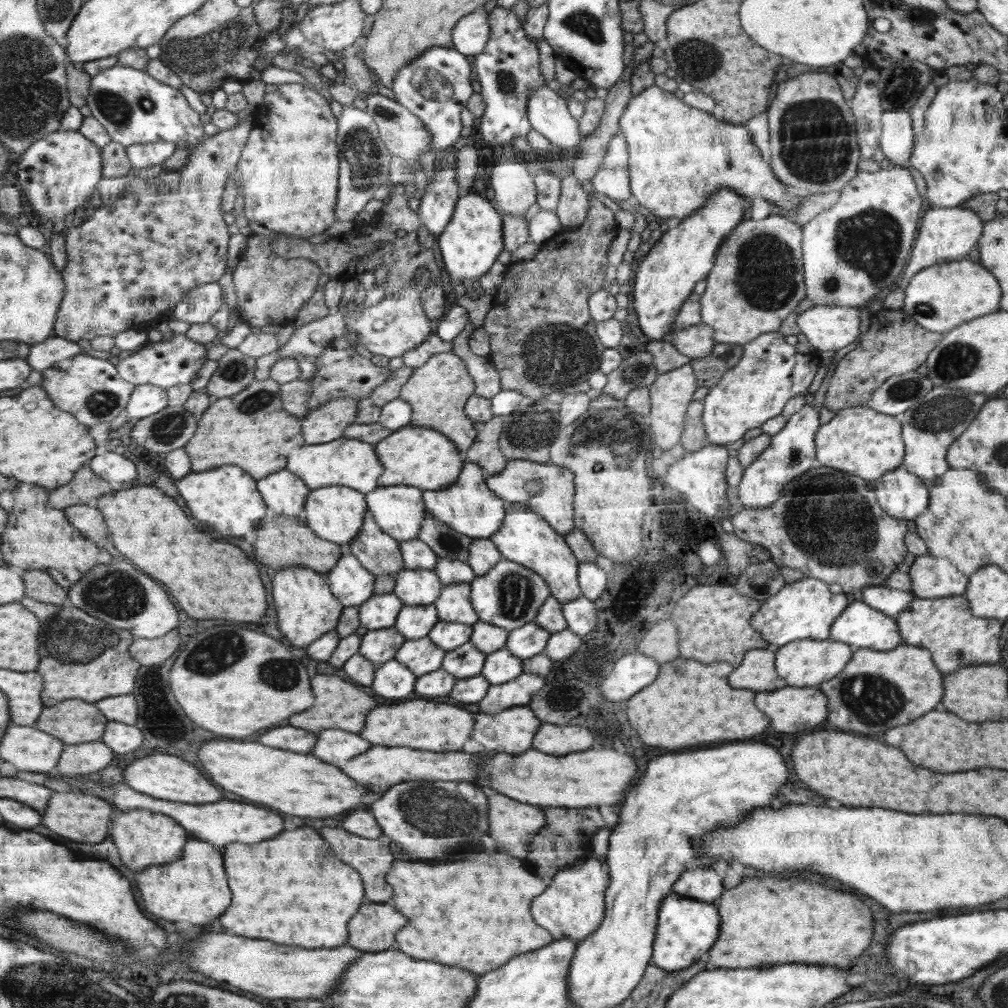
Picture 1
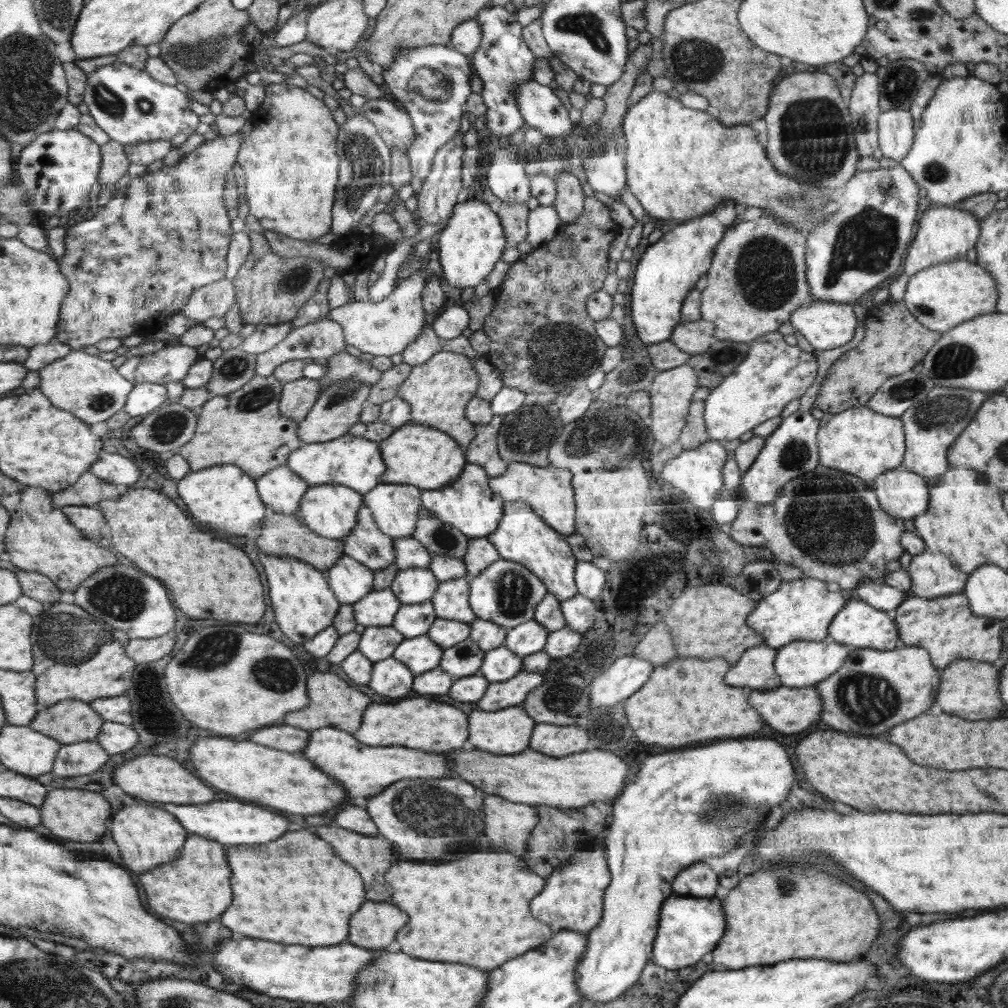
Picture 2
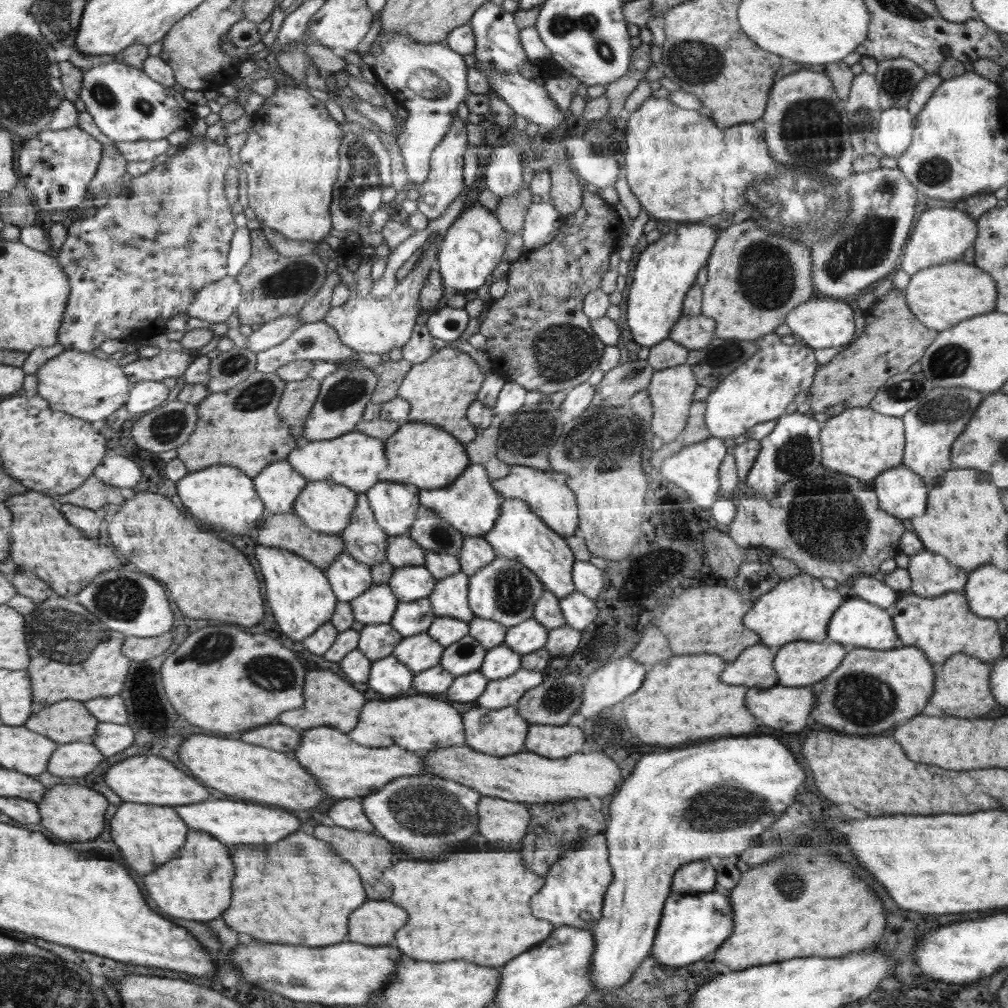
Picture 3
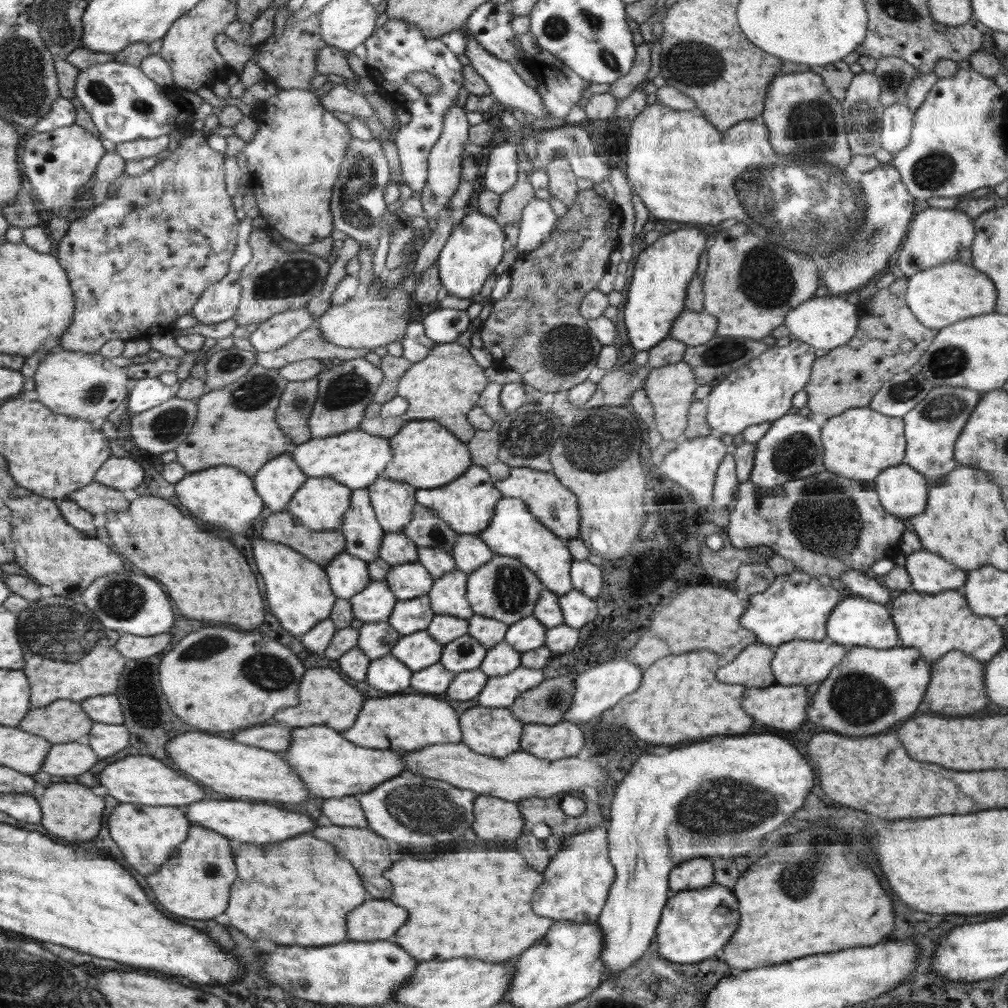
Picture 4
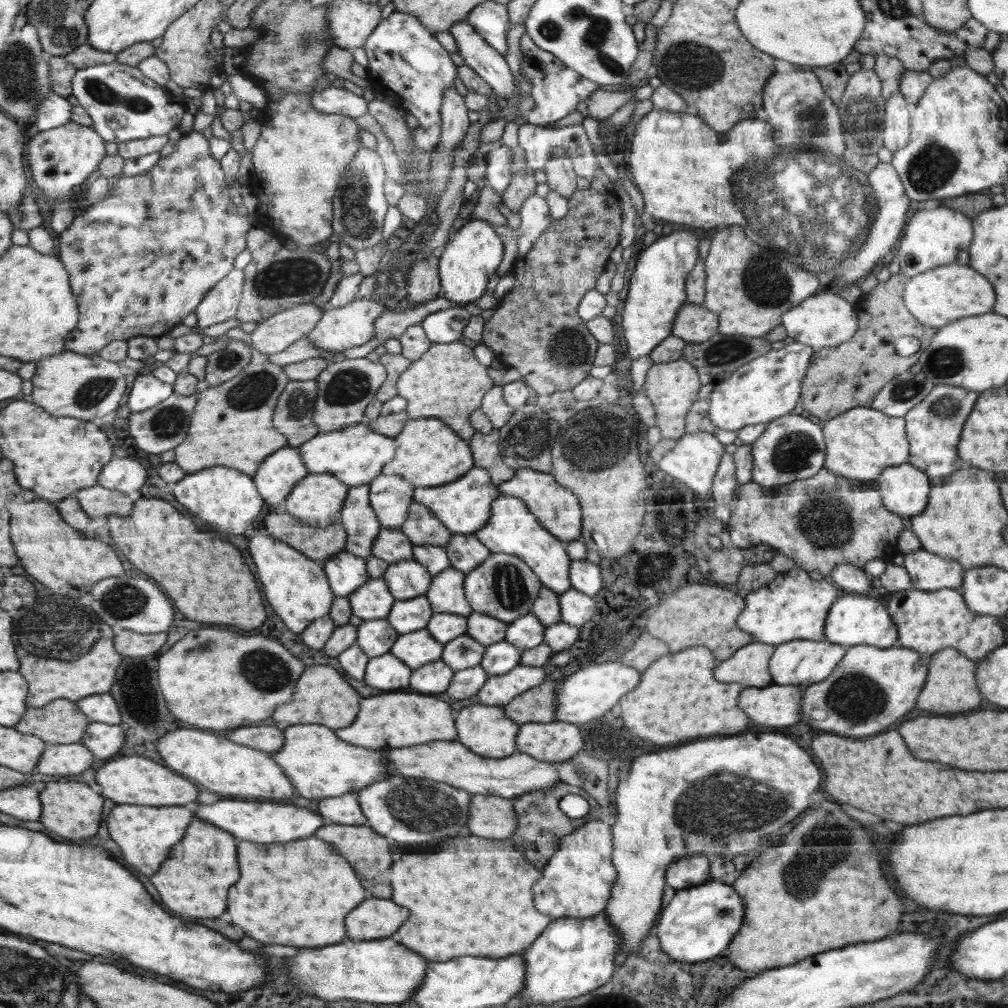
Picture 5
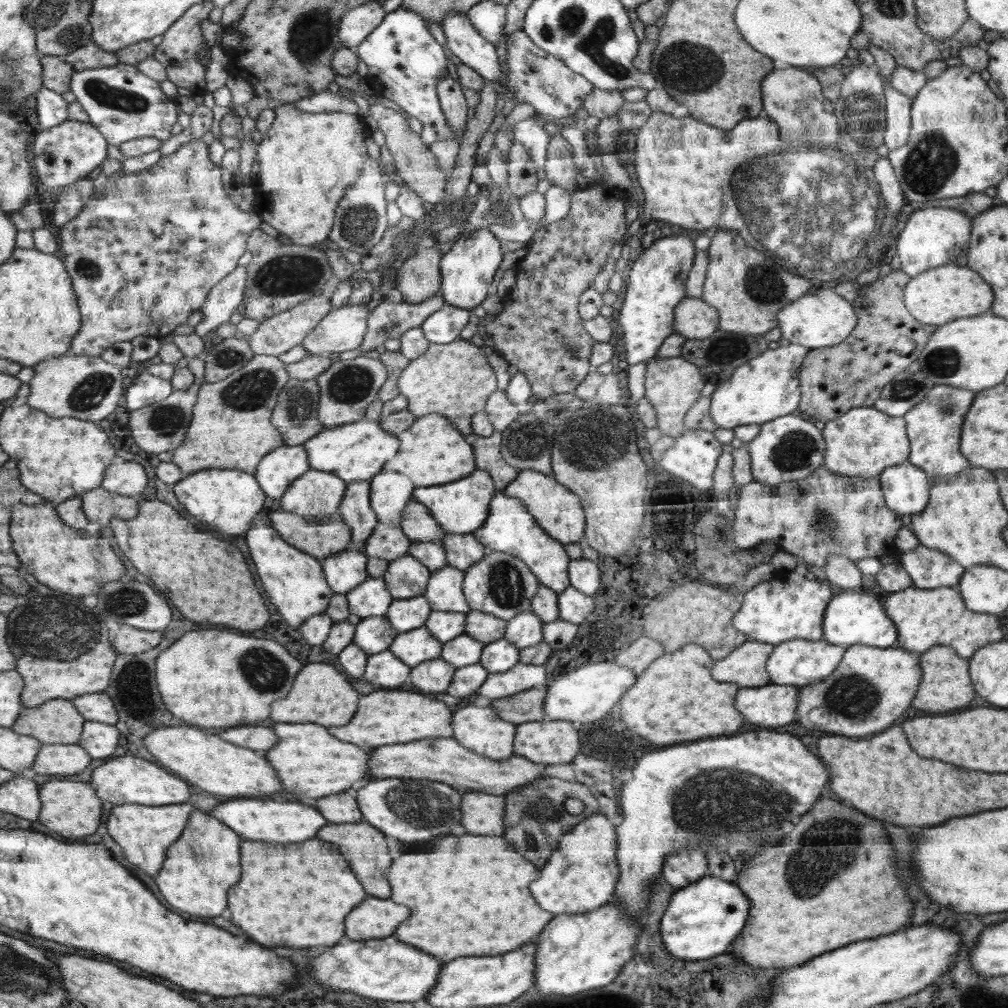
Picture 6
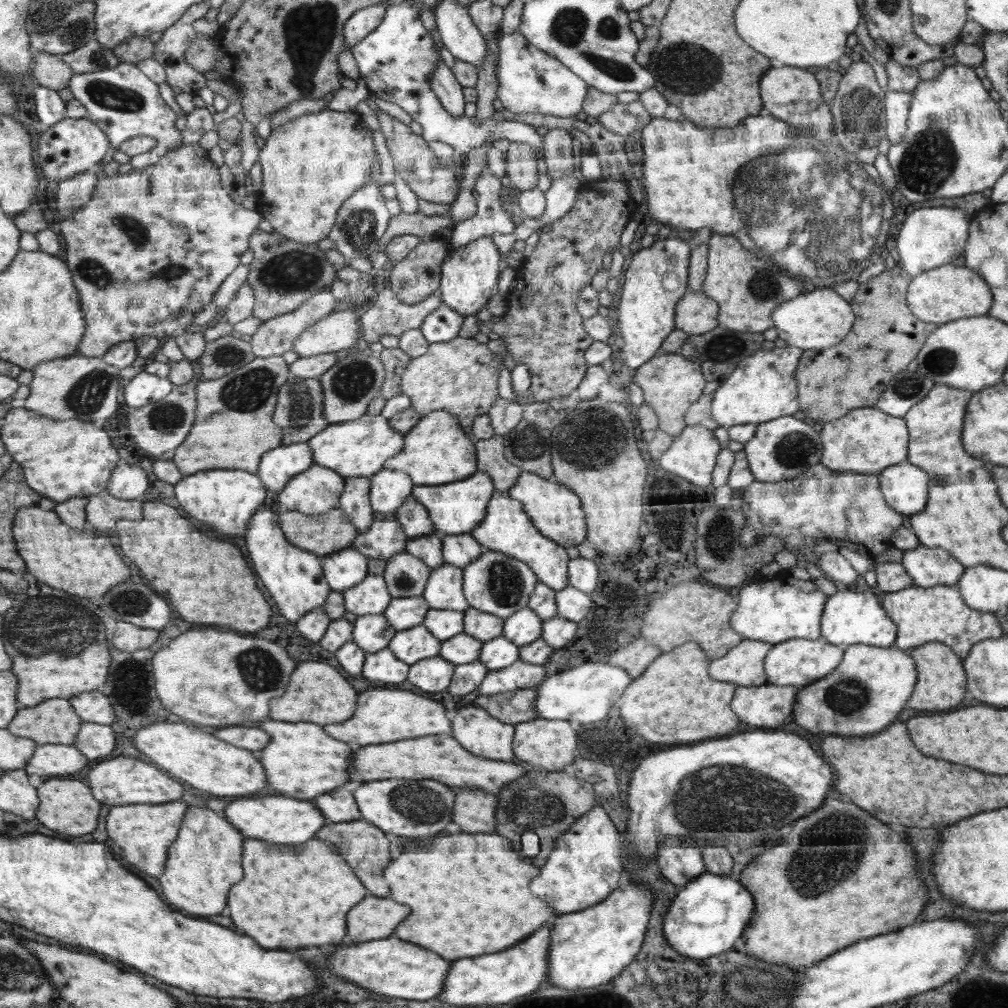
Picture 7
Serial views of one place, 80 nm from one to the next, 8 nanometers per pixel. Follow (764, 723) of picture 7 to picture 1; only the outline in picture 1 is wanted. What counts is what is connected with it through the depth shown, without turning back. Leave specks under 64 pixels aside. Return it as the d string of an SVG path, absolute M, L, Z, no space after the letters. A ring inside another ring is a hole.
M788 684L776 692L758 692L758 706L774 718L774 730L794 734L824 722L828 697L817 687Z

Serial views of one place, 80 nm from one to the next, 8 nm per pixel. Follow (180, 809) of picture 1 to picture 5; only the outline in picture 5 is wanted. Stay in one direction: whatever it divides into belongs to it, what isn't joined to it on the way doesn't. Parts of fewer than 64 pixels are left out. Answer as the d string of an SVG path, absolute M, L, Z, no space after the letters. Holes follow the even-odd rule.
M220 800L212 806L200 806L196 810L198 818L216 824L218 828L234 834L242 840L252 840L260 844L268 842L290 842L298 838L312 836L318 828L322 828L322 818L308 808L298 808L290 804L274 804L274 802L254 802L254 800Z

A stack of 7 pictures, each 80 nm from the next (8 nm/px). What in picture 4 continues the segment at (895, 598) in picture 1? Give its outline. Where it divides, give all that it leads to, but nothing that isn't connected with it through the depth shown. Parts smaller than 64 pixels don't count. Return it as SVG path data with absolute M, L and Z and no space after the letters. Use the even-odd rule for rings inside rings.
M847 570L838 577L838 580L844 584L849 595L883 602L883 604L888 604L892 600L888 588L879 579L870 578L860 571Z

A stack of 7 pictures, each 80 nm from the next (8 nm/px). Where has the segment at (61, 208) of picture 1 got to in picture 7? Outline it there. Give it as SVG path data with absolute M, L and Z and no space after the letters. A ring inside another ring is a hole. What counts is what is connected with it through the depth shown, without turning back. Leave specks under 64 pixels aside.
M65 116L60 122L42 132L38 139L40 170L44 172L46 180L59 182L88 172L88 168L92 168L106 156L106 150L110 148L108 139L108 135L96 122L87 118L75 119Z

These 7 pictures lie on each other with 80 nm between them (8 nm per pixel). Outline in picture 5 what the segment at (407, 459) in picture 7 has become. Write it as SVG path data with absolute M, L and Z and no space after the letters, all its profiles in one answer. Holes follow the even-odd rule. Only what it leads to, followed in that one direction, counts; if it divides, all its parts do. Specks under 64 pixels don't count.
M426 417L410 420L396 436L398 458L394 458L394 462L390 461L390 466L386 466L386 475L400 474L404 478L410 478L415 488L449 485L449 482L464 477L476 464L472 464L471 446L456 432L440 419Z

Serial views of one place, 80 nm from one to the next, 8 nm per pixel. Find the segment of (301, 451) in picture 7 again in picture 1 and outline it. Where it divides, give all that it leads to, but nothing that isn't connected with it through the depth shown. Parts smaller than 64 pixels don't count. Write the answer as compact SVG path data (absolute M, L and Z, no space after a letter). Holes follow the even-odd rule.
M286 468L269 474L268 478L261 478L258 490L272 512L295 518L303 512L305 502L312 493L312 488L303 479Z

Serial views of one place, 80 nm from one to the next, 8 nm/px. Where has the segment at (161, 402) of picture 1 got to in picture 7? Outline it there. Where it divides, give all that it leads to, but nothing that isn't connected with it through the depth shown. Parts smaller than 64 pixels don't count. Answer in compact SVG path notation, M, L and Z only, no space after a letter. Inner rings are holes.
M142 371L136 374L132 380L127 381L124 387L124 402L127 409L137 409L168 397L174 389L169 379Z

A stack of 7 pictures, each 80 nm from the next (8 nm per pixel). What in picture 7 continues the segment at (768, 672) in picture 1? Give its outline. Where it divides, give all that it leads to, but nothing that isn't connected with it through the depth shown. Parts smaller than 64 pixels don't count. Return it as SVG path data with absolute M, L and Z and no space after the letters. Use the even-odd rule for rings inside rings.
M745 639L741 644L736 645L732 650L725 654L726 658L714 660L714 666L710 666L710 674L722 682L736 682L740 686L760 686L765 685L768 680L765 672L764 659L768 651L773 648L769 642L754 641Z

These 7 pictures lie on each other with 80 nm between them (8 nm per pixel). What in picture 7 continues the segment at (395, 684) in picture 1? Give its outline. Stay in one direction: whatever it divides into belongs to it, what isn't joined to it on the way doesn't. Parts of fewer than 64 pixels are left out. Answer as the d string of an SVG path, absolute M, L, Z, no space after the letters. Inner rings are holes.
M390 649L367 653L360 676L382 684L400 684L406 680L408 663L398 659Z

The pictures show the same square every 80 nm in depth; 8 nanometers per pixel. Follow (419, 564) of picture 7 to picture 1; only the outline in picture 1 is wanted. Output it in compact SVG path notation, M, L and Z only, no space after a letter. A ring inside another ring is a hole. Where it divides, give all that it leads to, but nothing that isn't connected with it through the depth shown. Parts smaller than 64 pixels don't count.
M402 569L395 576L393 593L405 605L433 604L441 596L444 584L433 570Z

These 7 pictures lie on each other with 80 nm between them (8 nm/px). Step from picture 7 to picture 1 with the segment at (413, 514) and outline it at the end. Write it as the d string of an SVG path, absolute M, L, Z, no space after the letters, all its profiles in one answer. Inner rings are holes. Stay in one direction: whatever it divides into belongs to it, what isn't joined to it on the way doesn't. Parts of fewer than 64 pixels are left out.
M427 515L418 534L436 553L439 559L466 561L473 538L454 530L449 524Z

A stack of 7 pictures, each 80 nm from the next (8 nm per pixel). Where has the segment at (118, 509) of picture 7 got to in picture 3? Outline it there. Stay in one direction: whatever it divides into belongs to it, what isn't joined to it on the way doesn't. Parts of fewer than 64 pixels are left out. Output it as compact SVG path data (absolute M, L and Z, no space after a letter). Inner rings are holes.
M92 476L88 478L85 485L68 494L58 496L56 500L62 505L71 504L95 511L100 510L104 505L124 504L125 498L120 489Z

